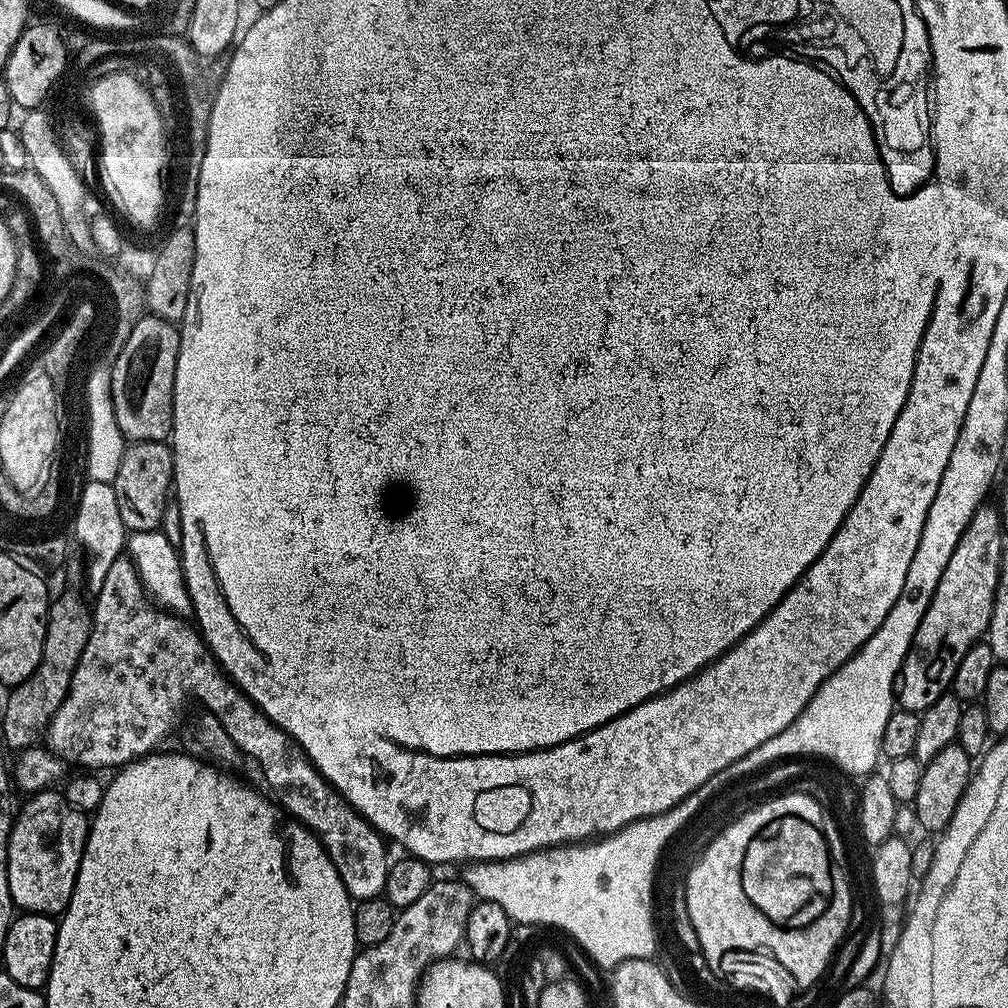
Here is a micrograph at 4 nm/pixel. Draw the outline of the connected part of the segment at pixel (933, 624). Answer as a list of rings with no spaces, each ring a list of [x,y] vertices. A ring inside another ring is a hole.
[[[985,502],[970,518],[970,526],[966,526],[958,546],[954,546],[954,555],[942,574],[942,582],[938,582],[938,590],[934,590],[934,598],[900,669],[898,704],[903,711],[919,714],[934,706],[951,689],[962,658],[985,639],[996,602],[1000,563],[1006,559],[1004,527],[1006,521],[1000,516],[999,507]]]

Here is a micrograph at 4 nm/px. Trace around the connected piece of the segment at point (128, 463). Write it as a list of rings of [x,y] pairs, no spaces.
[[[159,440],[132,442],[124,449],[122,466],[118,466],[118,509],[129,533],[154,531],[161,527],[164,511],[170,508],[172,483],[172,449]]]

